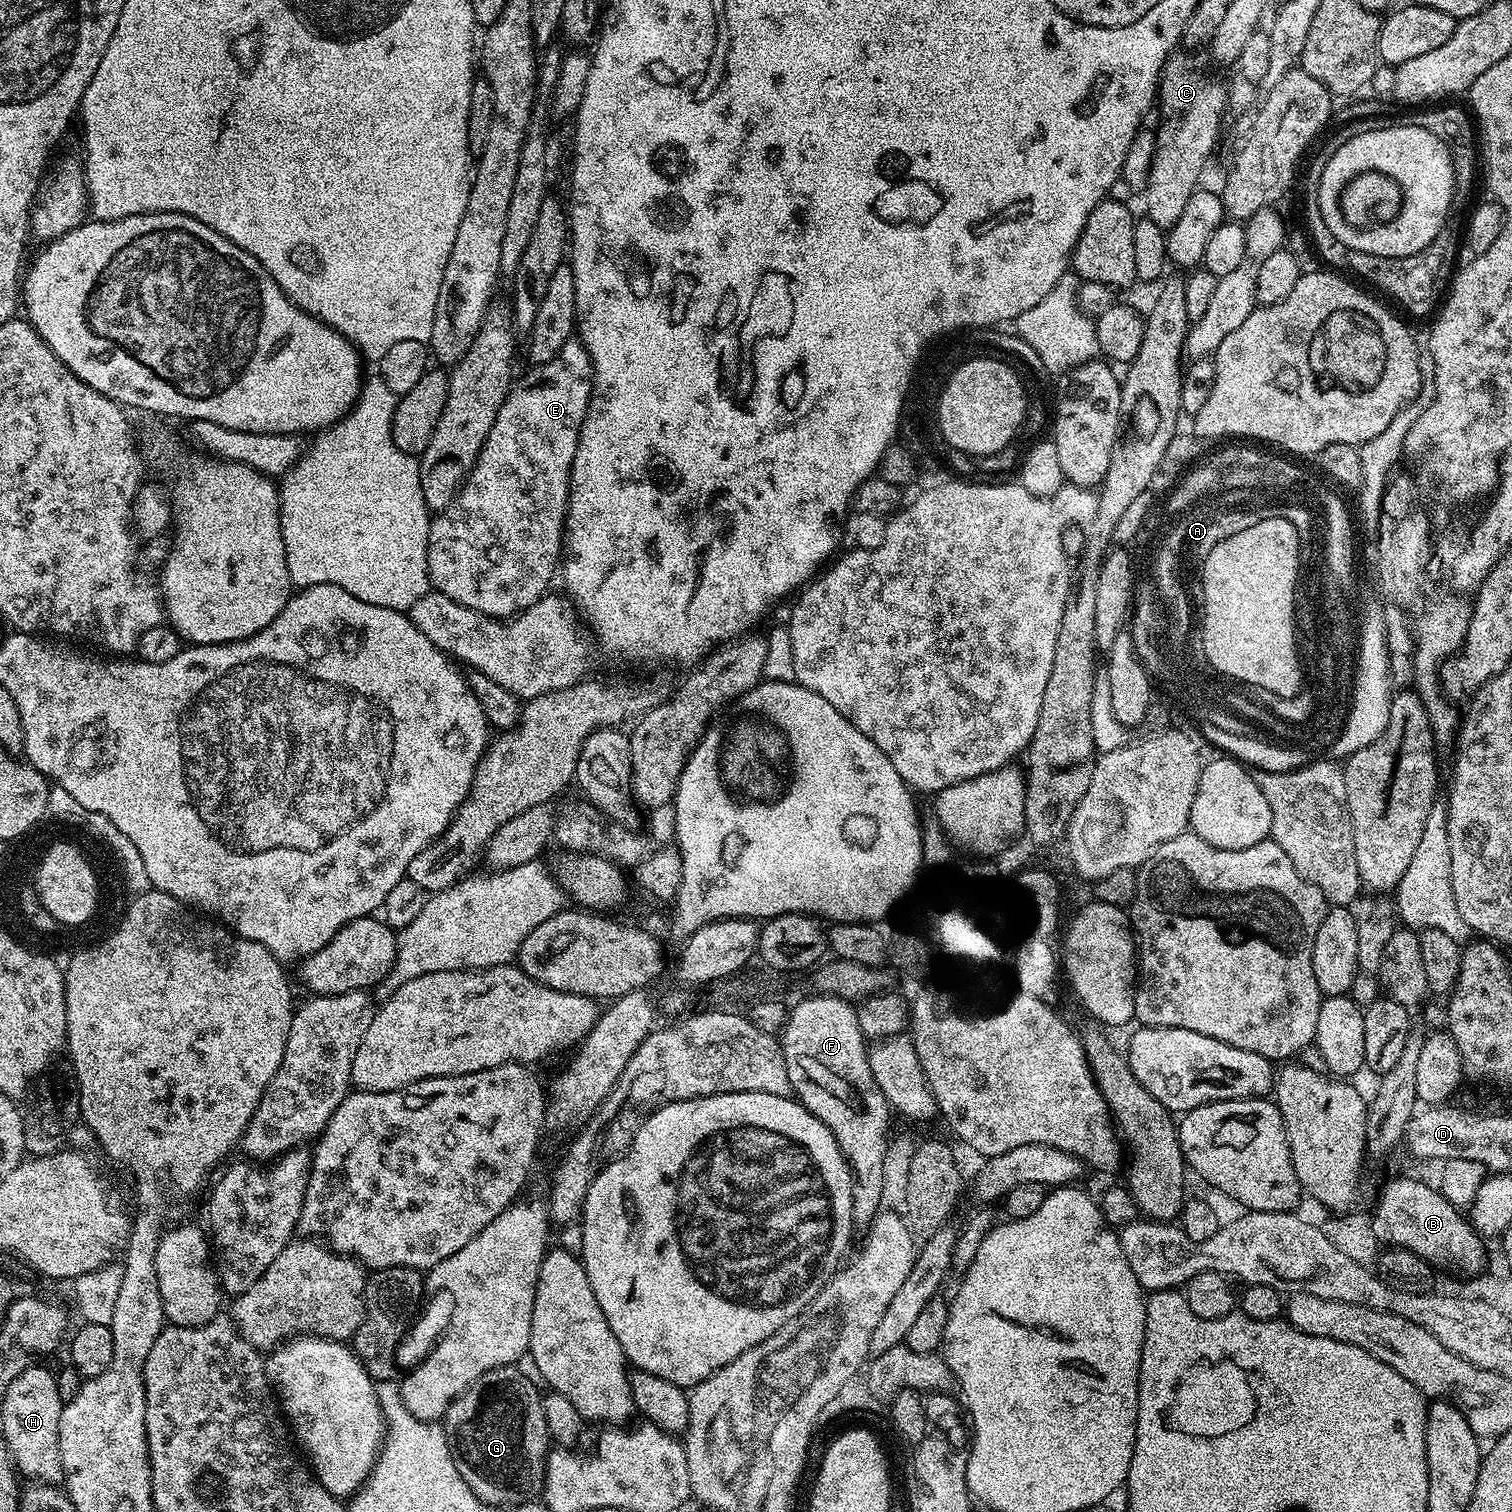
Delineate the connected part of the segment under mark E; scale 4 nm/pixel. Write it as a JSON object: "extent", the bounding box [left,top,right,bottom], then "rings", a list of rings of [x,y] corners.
{"extent":[428,339,592,618],"rings":[[[580,339],[568,340],[566,346],[562,346],[560,353],[549,364],[538,364],[529,369],[521,380],[519,377],[518,386],[513,387],[508,397],[502,402],[502,410],[498,410],[498,418],[494,418],[494,426],[490,426],[490,434],[486,434],[486,442],[476,459],[476,465],[472,468],[464,485],[460,487],[460,492],[454,498],[454,502],[450,502],[450,506],[446,506],[443,512],[437,512],[431,517],[432,525],[428,535],[428,579],[431,587],[435,591],[454,598],[454,602],[465,604],[474,610],[485,612],[487,616],[497,618],[511,618],[517,612],[534,606],[534,602],[549,595],[551,588],[548,587],[551,586],[555,576],[557,579],[568,515],[570,474],[574,466],[574,454],[578,450],[582,422],[588,413],[588,403],[592,401],[592,359]]]}

